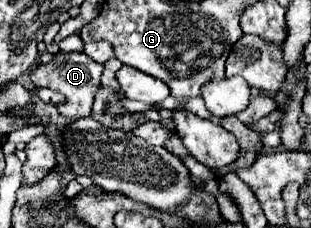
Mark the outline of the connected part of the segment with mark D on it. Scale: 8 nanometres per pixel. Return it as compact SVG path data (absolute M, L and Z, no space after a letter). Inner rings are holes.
M57 52L49 64L39 64L35 70L29 72L31 82L37 88L51 88L61 92L67 98L67 104L59 106L59 112L67 118L83 118L91 114L93 96L101 86L101 72L103 64L93 62L85 52Z

